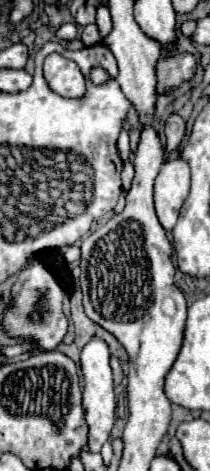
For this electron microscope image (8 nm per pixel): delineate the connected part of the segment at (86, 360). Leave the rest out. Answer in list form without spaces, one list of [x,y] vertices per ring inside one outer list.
[[[92,336],[86,346],[82,348],[80,356],[80,366],[82,366],[82,380],[84,380],[84,414],[88,422],[88,450],[90,452],[100,452],[102,444],[110,438],[110,430],[114,424],[114,386],[112,386],[112,368],[110,368],[110,348],[108,344]]]

